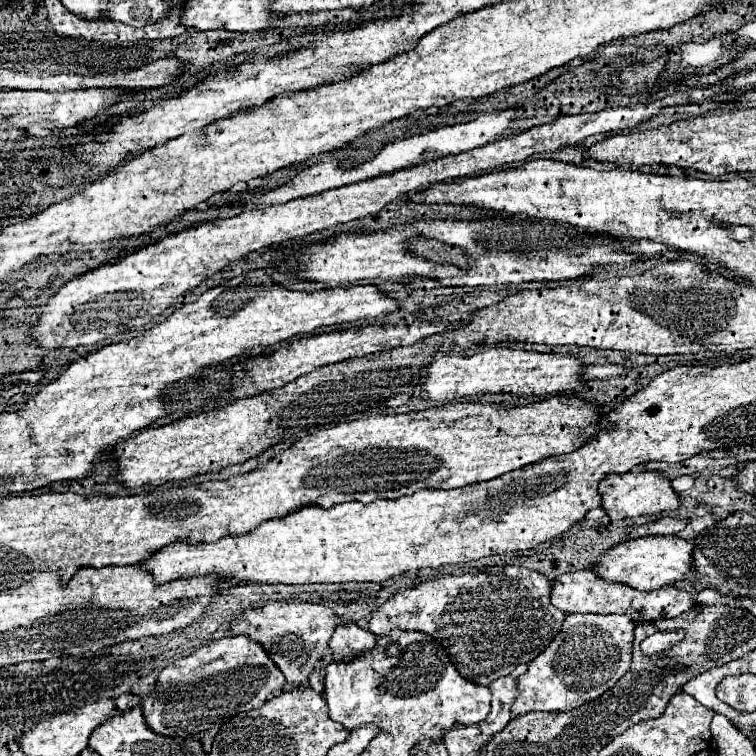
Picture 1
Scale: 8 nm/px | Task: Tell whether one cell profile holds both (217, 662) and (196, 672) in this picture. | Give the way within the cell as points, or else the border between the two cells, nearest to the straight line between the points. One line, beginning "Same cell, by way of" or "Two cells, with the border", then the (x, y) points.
Same cell, by way of (207, 671)

